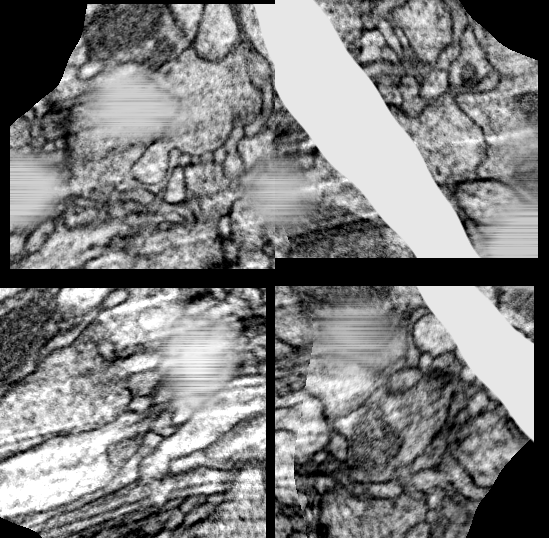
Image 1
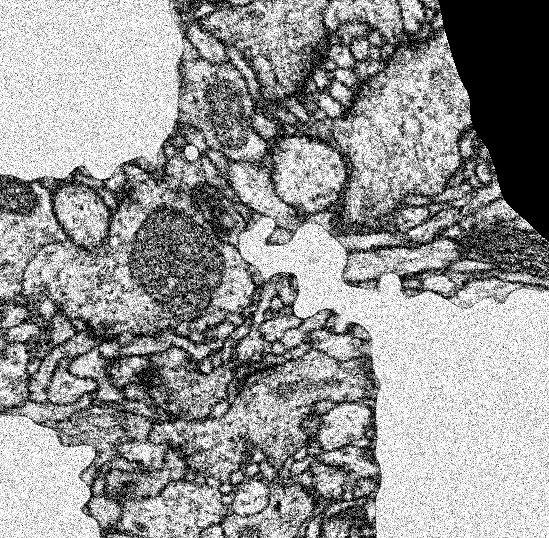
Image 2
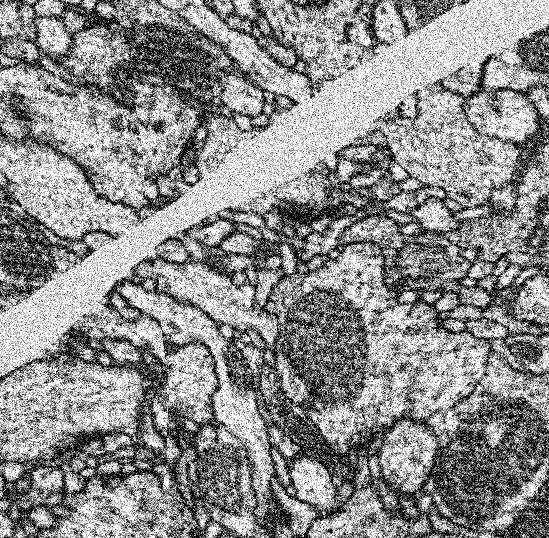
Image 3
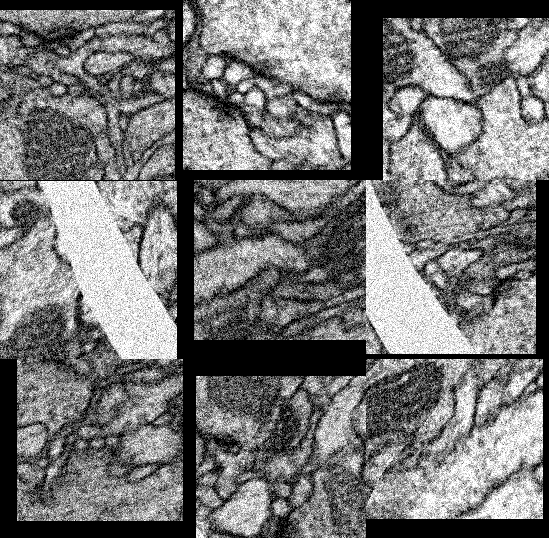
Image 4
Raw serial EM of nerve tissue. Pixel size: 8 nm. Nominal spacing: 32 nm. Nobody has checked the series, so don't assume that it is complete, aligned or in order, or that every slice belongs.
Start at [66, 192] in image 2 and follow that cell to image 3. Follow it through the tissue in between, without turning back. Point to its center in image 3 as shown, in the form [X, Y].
[408, 457]

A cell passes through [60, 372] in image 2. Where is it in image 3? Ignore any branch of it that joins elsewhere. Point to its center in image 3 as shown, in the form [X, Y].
[483, 270]

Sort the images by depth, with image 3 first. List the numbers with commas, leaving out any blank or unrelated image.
3, 1, 4, 2

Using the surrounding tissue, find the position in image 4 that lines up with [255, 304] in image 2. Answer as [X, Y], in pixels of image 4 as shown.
[97, 94]

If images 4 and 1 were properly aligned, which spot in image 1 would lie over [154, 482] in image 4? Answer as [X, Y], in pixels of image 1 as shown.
[118, 315]

